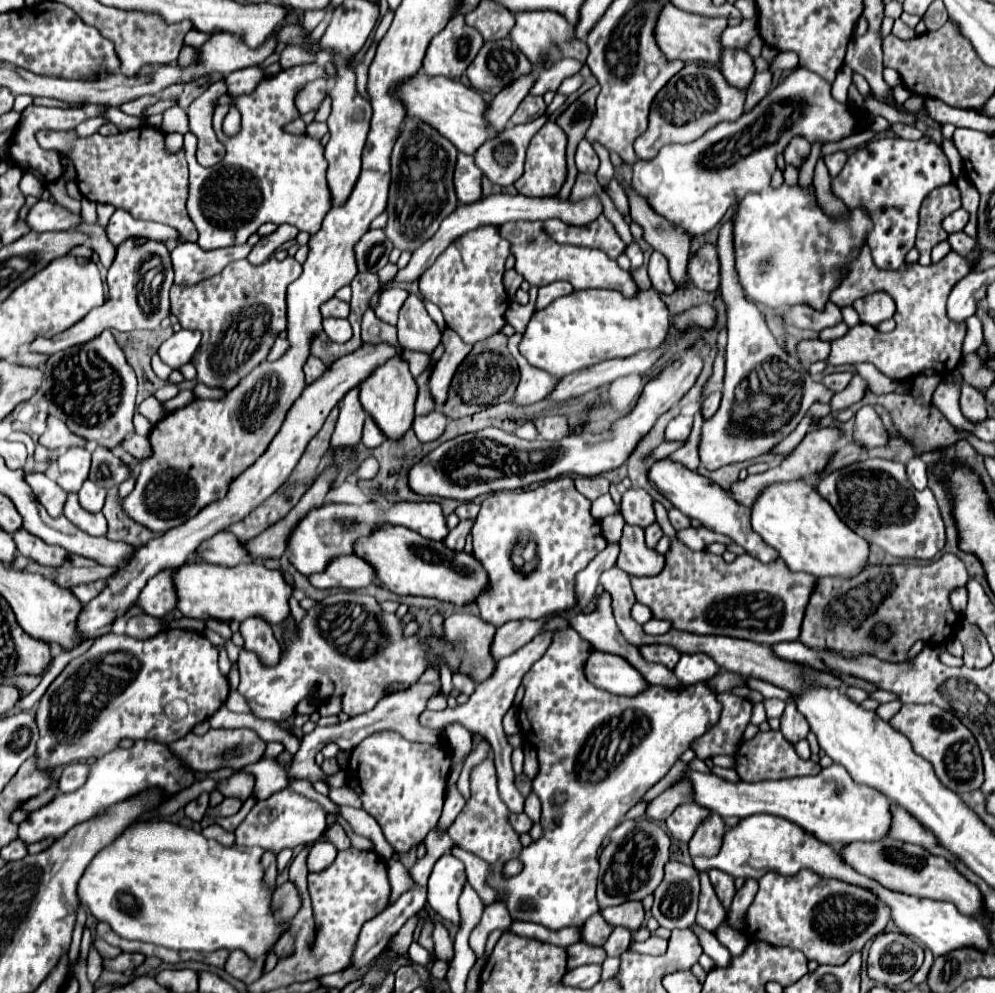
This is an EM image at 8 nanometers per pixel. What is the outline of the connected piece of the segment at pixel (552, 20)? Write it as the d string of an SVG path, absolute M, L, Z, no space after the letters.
M527 11L527 13L517 13L515 19L517 19L517 23L515 23L509 37L513 39L513 43L523 51L523 55L531 63L541 61L541 57L545 57L545 53L549 53L549 59L551 59L549 65L553 65L553 61L561 61L561 57L573 57L585 65L587 55L589 55L589 47L585 41L577 41L577 37L573 37L573 27L559 13Z

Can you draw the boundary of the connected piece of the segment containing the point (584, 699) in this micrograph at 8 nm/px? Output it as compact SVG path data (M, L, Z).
M561 629L555 633L553 645L547 649L545 657L541 657L541 661L537 661L523 677L525 697L519 707L519 725L523 735L535 747L539 759L539 771L533 779L533 793L541 799L543 837L535 839L517 853L525 865L519 875L505 875L505 861L491 863L487 875L487 885L495 889L497 901L505 899L505 905L515 921L531 921L547 929L581 927L591 915L601 911L597 905L595 887L599 877L597 851L603 839L621 823L627 811L667 775L691 743L719 721L723 709L717 693L709 687L709 681L679 685L675 689L653 685L637 697L617 697L597 689L585 677L585 661L591 651L593 645L581 639L575 629Z

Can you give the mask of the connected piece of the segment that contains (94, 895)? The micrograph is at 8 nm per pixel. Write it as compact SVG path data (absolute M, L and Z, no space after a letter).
M137 821L125 829L107 849L101 849L85 869L77 895L97 921L107 923L119 937L143 941L167 949L215 951L221 947L243 949L249 957L261 957L289 927L271 917L271 891L263 887L263 867L257 857L237 847L223 847L205 839L199 831L171 821Z

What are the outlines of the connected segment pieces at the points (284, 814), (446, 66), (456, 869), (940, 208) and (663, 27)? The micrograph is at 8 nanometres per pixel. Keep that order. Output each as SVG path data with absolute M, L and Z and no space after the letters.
M283 789L273 793L269 799L257 801L245 821L235 829L235 845L245 847L261 847L263 851L271 851L279 855L283 849L295 849L297 845L307 845L319 839L325 823L325 811L315 803L295 793L293 789Z
M453 17L447 27L431 39L423 59L423 73L459 79L483 43L481 33L465 25L465 17Z
M445 853L435 863L427 887L427 903L433 905L443 919L451 921L457 927L461 927L461 915L459 909L451 909L451 907L457 907L457 899L461 895L463 883L465 883L463 863L455 859L451 853Z
M937 187L933 189L921 205L919 213L919 231L915 239L915 247L919 251L921 265L929 265L931 249L947 239L947 233L941 229L941 221L953 213L953 187Z
M667 5L661 11L661 17L657 21L655 27L655 39L657 45L661 47L661 51L665 53L665 57L669 57L669 61L705 61L711 65L719 65L721 63L721 33L727 27L727 19L709 19L709 17L699 17L693 13L685 13L673 5Z

